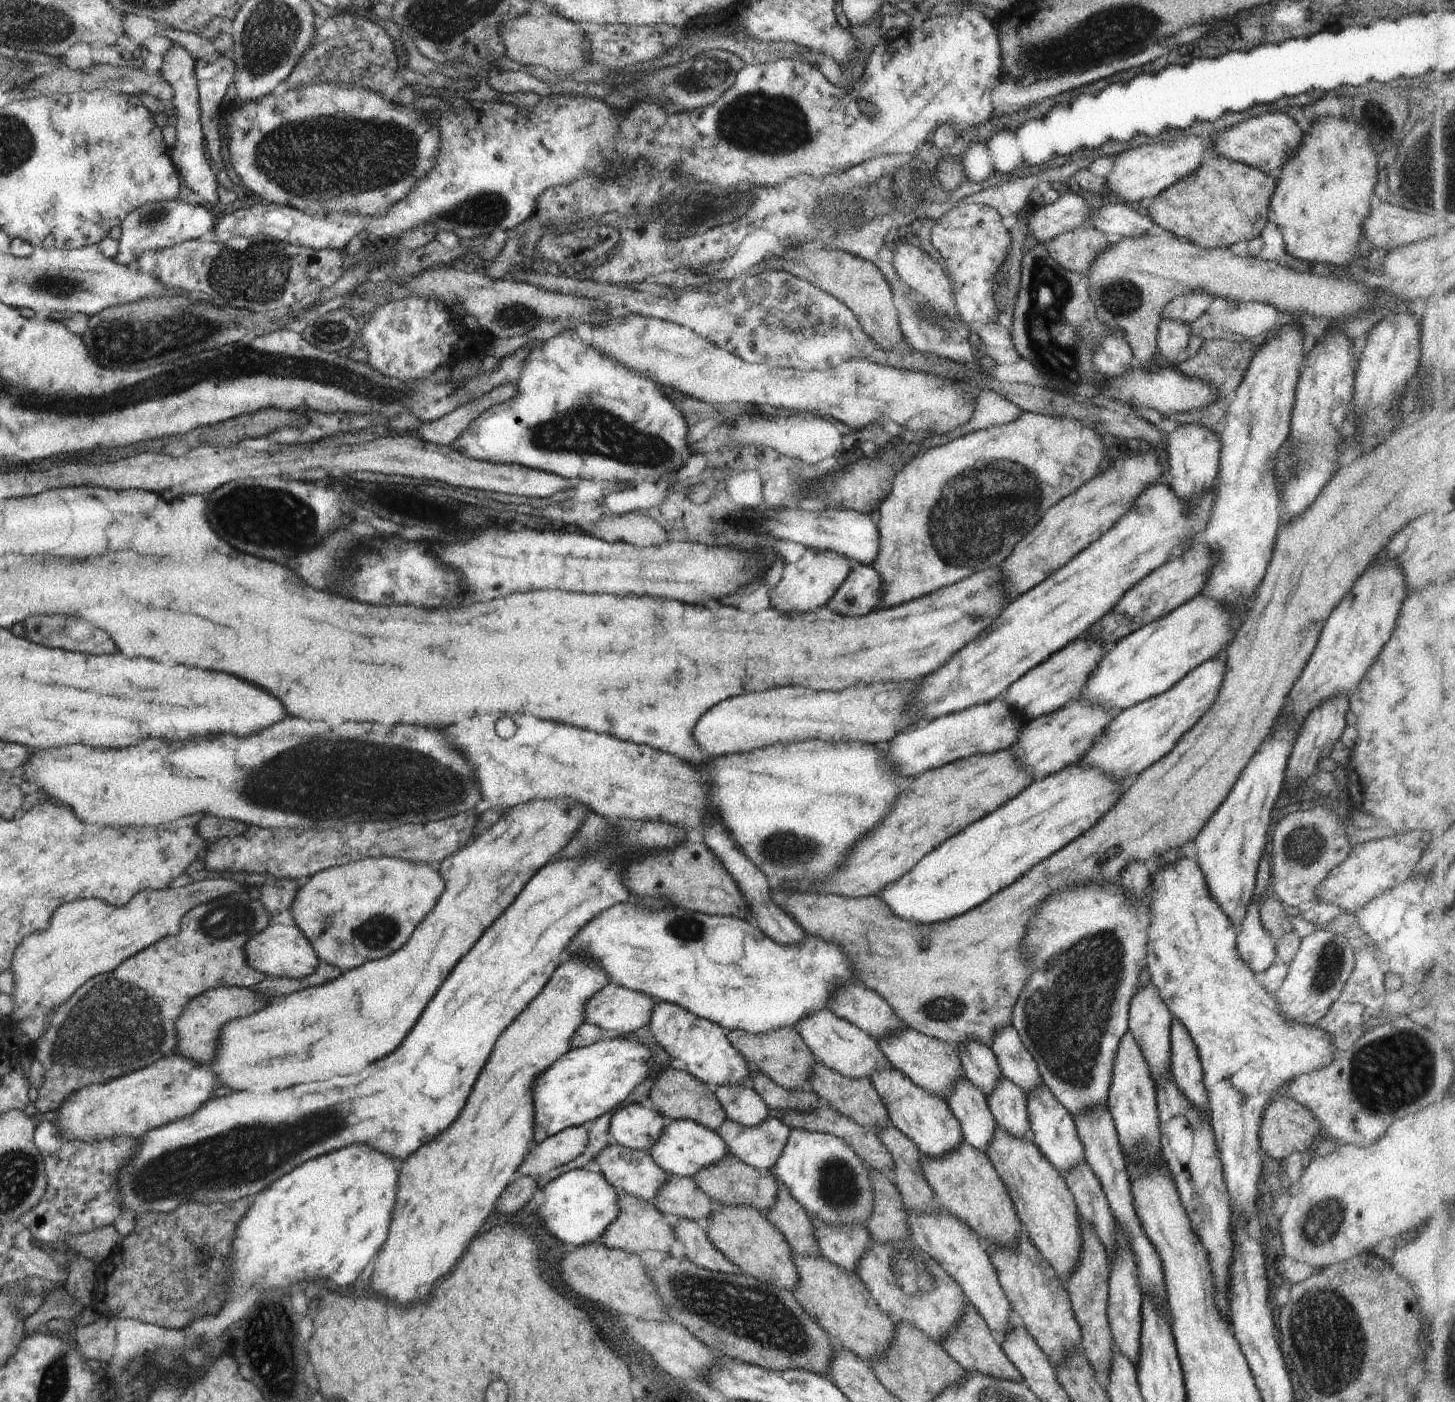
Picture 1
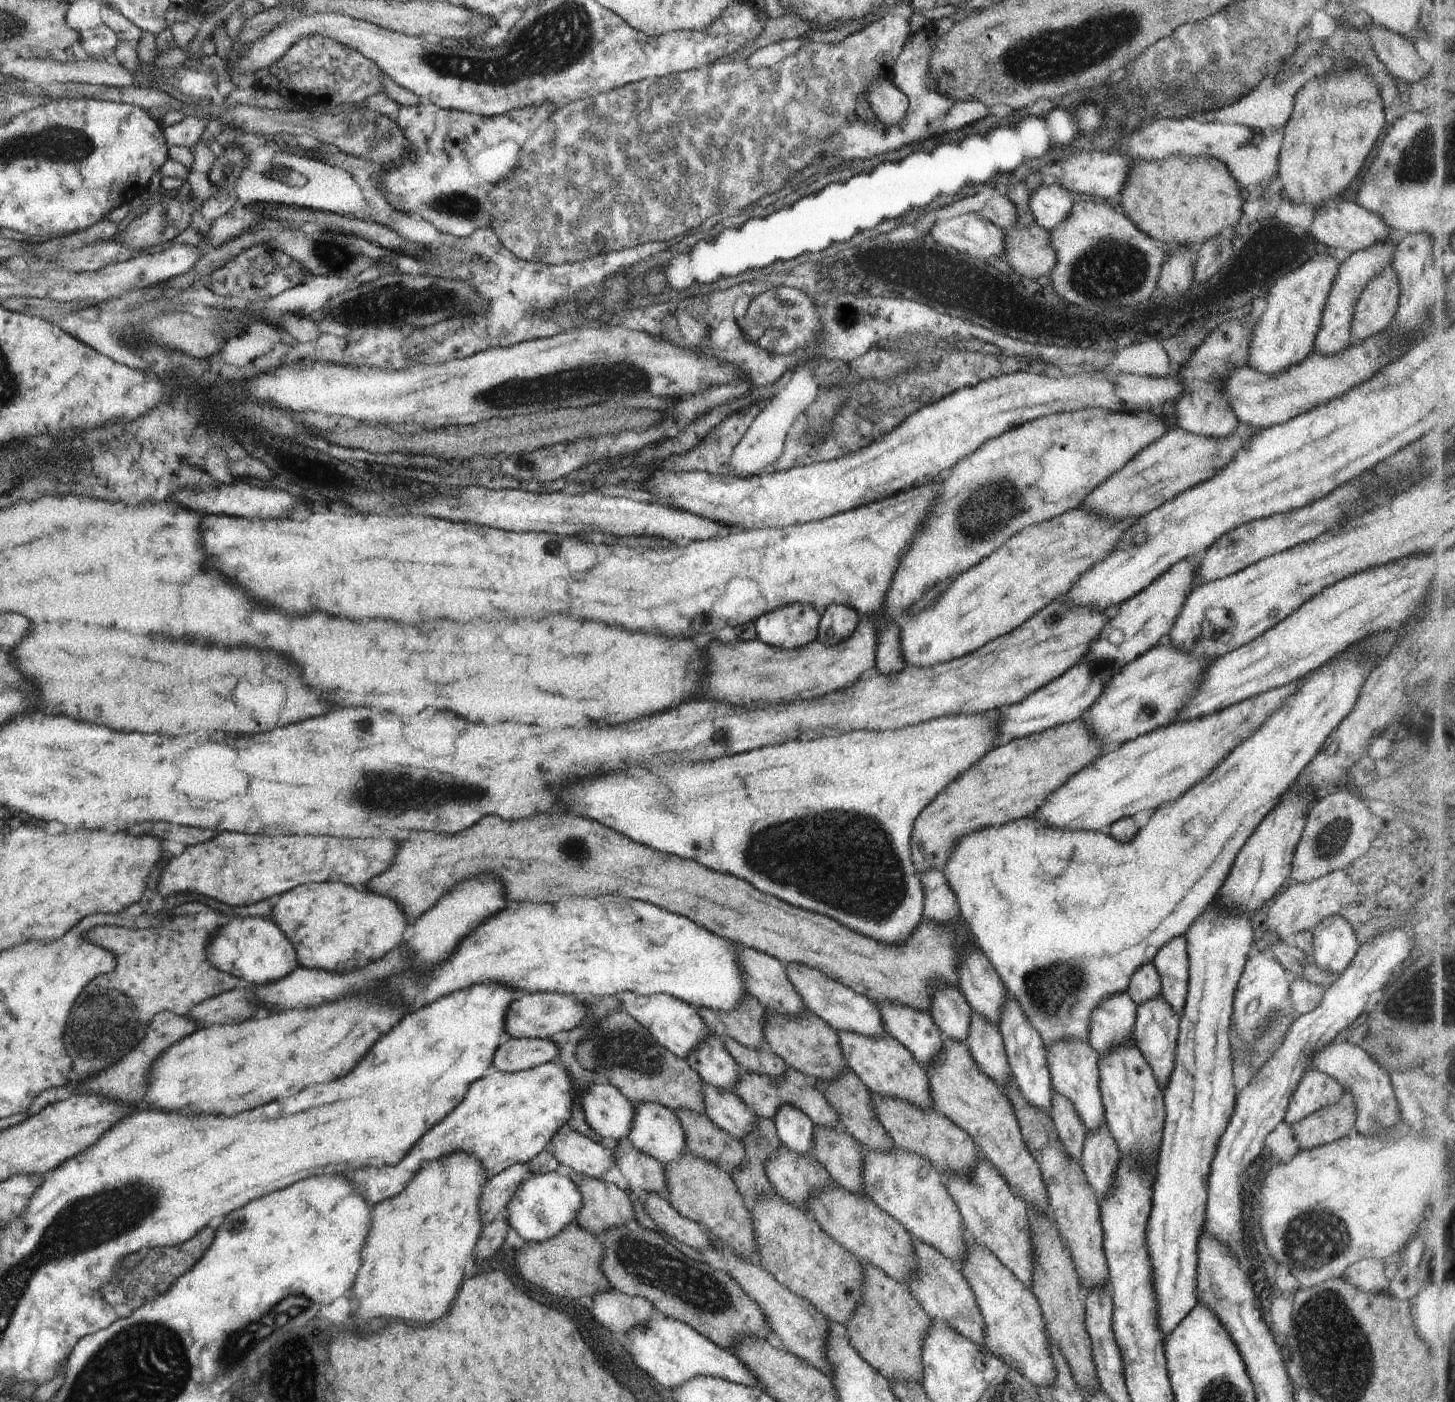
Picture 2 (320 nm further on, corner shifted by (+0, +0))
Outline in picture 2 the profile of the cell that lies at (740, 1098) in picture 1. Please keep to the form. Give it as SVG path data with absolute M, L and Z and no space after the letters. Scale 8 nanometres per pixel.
M710 1034L685 1058L703 1082L721 1089L732 1090L736 1081L746 1072L732 1058L718 1034Z

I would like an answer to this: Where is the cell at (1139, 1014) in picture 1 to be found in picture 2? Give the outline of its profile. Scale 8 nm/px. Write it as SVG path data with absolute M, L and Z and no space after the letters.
M1153 962L1143 964L1134 971L1126 991L1137 1006L1160 994L1161 978Z

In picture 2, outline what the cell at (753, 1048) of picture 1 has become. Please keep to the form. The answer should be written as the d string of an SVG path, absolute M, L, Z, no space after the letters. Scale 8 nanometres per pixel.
M748 992L743 994L735 1009L729 1011L698 1007L697 1011L705 1025L720 1037L730 1037L748 1048L766 1047L763 1033L763 1016L766 1007Z

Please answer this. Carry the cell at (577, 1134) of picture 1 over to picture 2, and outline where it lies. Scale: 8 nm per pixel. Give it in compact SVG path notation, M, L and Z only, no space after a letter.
M516 1163L485 1182L478 1205L480 1218L485 1226L504 1216L508 1201L516 1188L531 1176L529 1163Z

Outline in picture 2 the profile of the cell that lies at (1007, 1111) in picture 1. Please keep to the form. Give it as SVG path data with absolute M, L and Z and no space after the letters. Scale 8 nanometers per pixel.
M976 1011L971 1012L970 1020L965 1045L980 1070L998 1086L1005 1088L1012 1076L1000 1030Z

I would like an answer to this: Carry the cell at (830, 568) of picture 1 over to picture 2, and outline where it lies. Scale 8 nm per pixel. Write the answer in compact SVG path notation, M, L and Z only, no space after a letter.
M787 604L756 620L756 636L768 646L797 649L818 640L821 616L812 605Z

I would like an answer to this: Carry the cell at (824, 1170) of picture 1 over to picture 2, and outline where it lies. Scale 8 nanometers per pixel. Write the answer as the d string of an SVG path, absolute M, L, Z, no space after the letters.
M782 1105L773 1118L781 1144L799 1155L810 1154L814 1144L813 1123L795 1106Z

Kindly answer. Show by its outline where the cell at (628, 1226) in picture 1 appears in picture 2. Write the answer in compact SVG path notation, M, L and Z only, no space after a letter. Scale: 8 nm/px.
M572 1173L570 1178L582 1195L582 1206L576 1213L578 1226L599 1236L603 1230L635 1219L628 1193L615 1183Z

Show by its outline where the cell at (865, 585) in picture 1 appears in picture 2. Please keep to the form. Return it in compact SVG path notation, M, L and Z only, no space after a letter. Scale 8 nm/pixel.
M830 605L821 615L818 640L826 646L844 642L850 638L860 621L859 614L846 605Z

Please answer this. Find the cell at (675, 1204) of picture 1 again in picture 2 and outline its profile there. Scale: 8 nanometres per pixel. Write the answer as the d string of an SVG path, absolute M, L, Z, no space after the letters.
M628 1140L618 1142L613 1148L613 1157L615 1166L628 1180L631 1190L637 1194L666 1194L665 1168L660 1161L636 1150Z

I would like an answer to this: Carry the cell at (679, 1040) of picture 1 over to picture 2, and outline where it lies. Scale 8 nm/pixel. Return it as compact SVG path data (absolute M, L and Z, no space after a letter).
M630 991L619 992L615 997L622 1003L623 1010L647 1028L664 1048L678 1058L686 1058L702 1042L710 1030L705 1025L694 1005L678 1000L669 994L639 995Z

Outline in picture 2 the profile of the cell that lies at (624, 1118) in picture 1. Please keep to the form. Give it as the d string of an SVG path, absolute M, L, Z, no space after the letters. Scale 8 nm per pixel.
M603 1080L586 1085L582 1110L594 1132L619 1142L626 1140L635 1111L633 1104L615 1086Z

